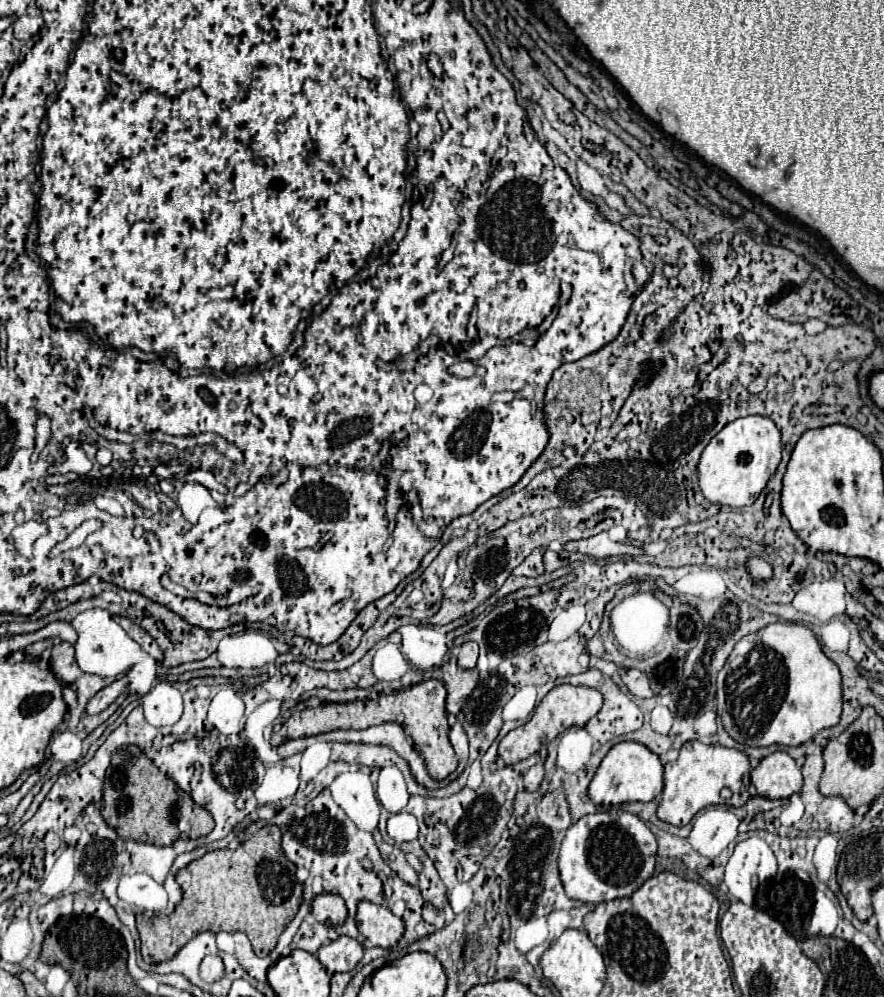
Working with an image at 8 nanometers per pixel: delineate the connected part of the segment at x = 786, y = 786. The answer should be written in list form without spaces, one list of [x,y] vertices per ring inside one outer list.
[[[775,751],[759,761],[751,771],[751,785],[765,799],[785,799],[801,791],[801,767],[783,751]]]

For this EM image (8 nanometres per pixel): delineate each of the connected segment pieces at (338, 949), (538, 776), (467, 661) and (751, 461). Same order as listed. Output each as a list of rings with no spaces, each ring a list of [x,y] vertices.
[[[341,935],[337,941],[323,945],[317,951],[317,959],[331,975],[353,971],[355,965],[363,959],[363,945],[351,937]]]
[[[537,763],[537,765],[533,765],[525,775],[523,775],[523,785],[525,785],[525,791],[537,791],[539,789],[539,785],[541,785],[541,781],[543,781],[543,765],[541,763]]]
[[[471,641],[463,643],[461,645],[461,651],[459,651],[459,667],[463,669],[473,669],[477,665],[477,657],[479,657],[479,647]]]
[[[749,415],[727,423],[701,453],[697,473],[705,499],[729,507],[753,505],[781,461],[781,433],[763,415]]]

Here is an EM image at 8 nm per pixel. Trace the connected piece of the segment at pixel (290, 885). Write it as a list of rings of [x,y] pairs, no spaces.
[[[265,825],[241,843],[235,851],[219,849],[189,863],[177,873],[177,883],[183,887],[183,901],[171,915],[137,917],[141,935],[141,955],[145,963],[163,963],[171,959],[189,939],[201,931],[243,931],[253,951],[267,957],[291,921],[291,915],[303,901],[303,885],[295,877],[295,865],[283,855],[281,831],[275,825]]]

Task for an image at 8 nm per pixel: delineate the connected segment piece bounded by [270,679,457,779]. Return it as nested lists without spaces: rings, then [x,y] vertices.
[[[427,679],[423,683],[417,683],[409,689],[391,693],[391,695],[379,695],[377,699],[367,701],[351,701],[351,703],[331,703],[331,705],[319,705],[311,709],[297,711],[291,715],[283,727],[274,732],[270,743],[277,747],[283,741],[319,735],[327,731],[337,729],[367,729],[371,725],[381,725],[387,721],[395,721],[403,727],[405,735],[409,735],[415,743],[415,749],[425,759],[427,771],[433,779],[445,779],[449,773],[457,769],[457,755],[449,743],[449,725],[447,725],[447,713],[445,713],[445,687],[437,679]]]

